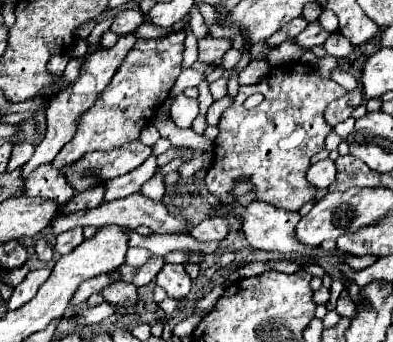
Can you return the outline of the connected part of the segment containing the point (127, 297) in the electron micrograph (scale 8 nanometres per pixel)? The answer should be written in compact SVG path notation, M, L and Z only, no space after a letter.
M117 281L115 285L109 285L105 287L103 291L103 297L107 303L119 307L119 309L127 309L127 307L133 307L137 303L137 287L131 285L131 283L125 283L125 281Z

